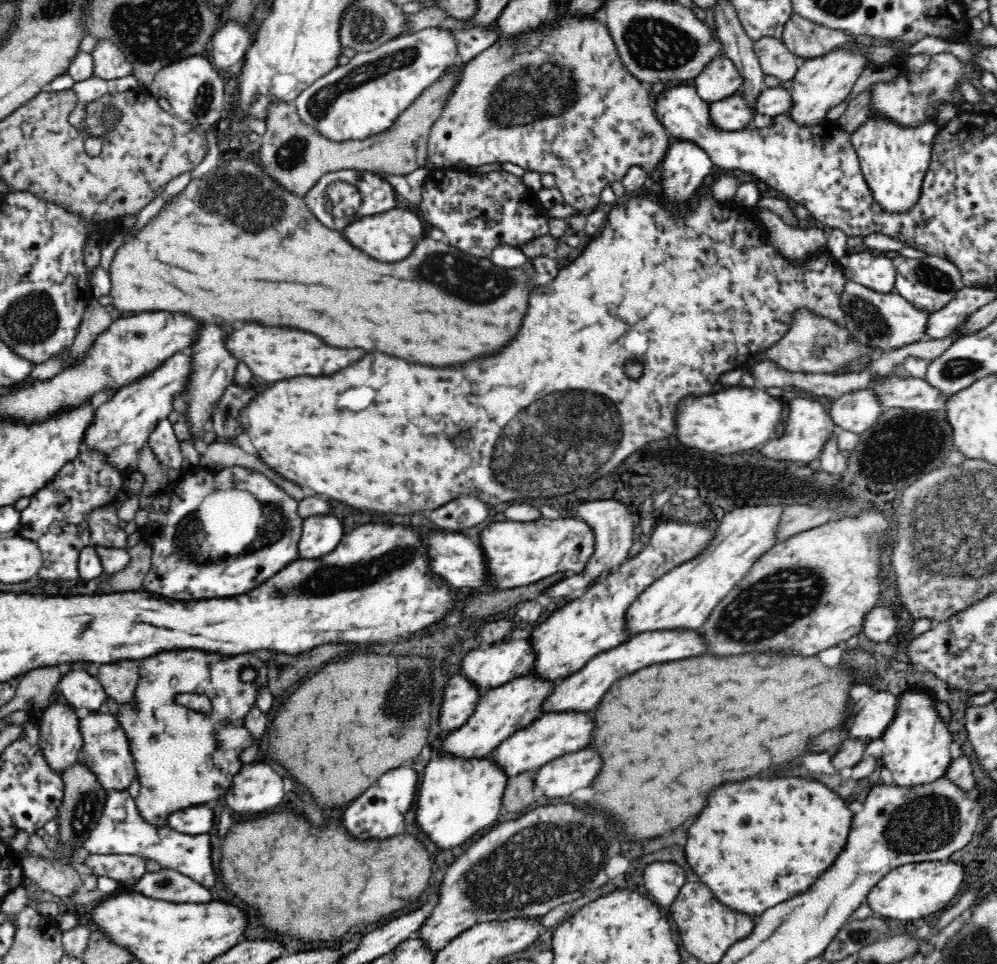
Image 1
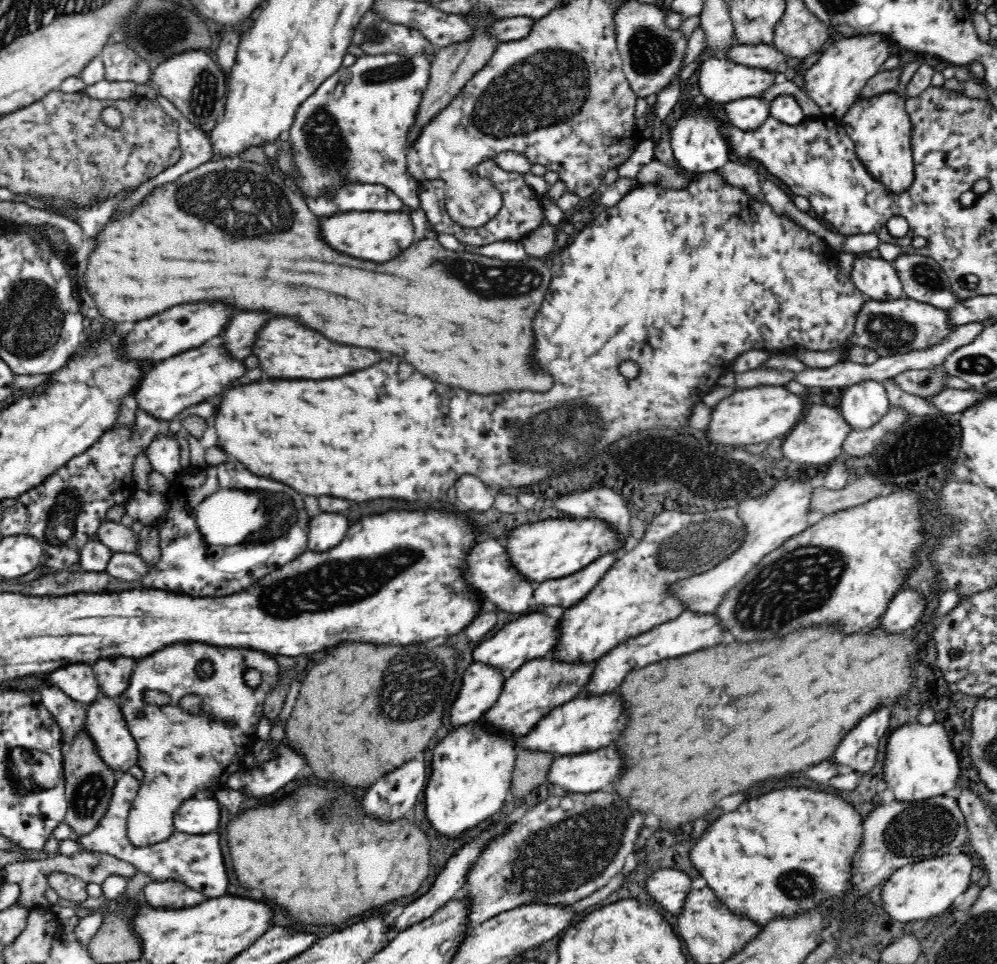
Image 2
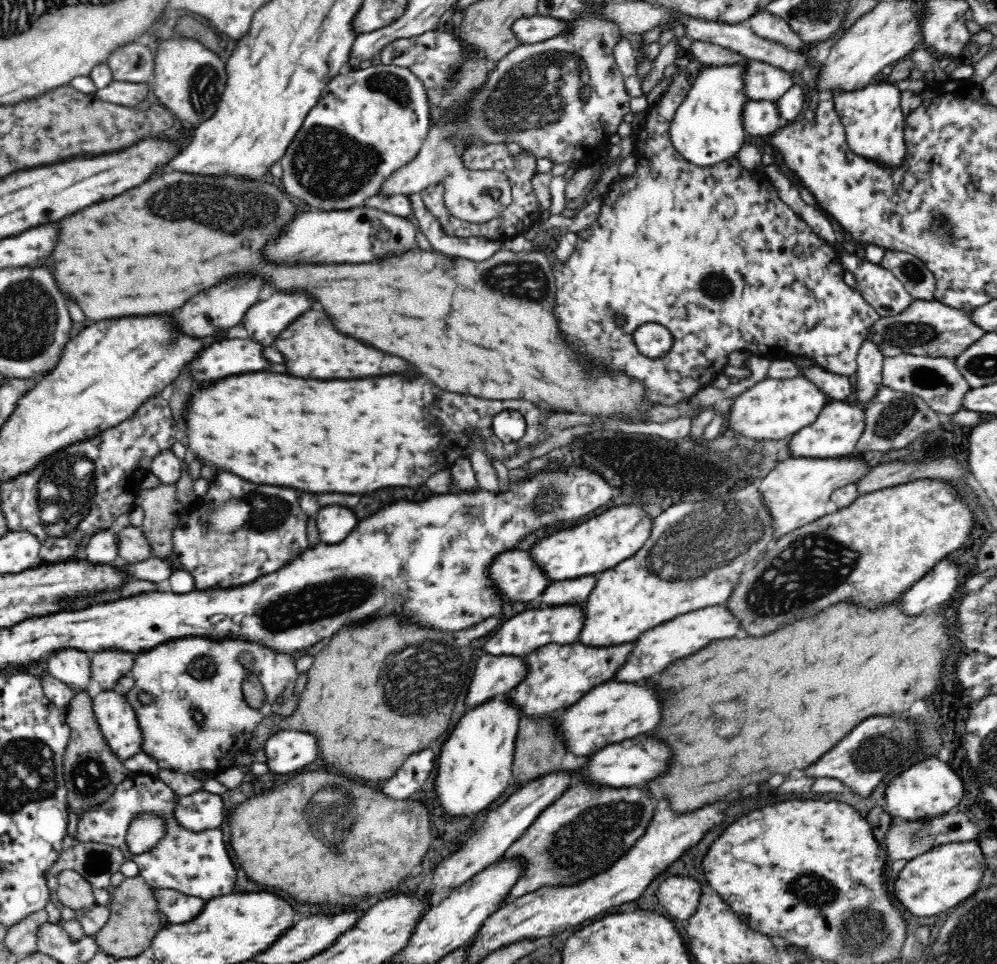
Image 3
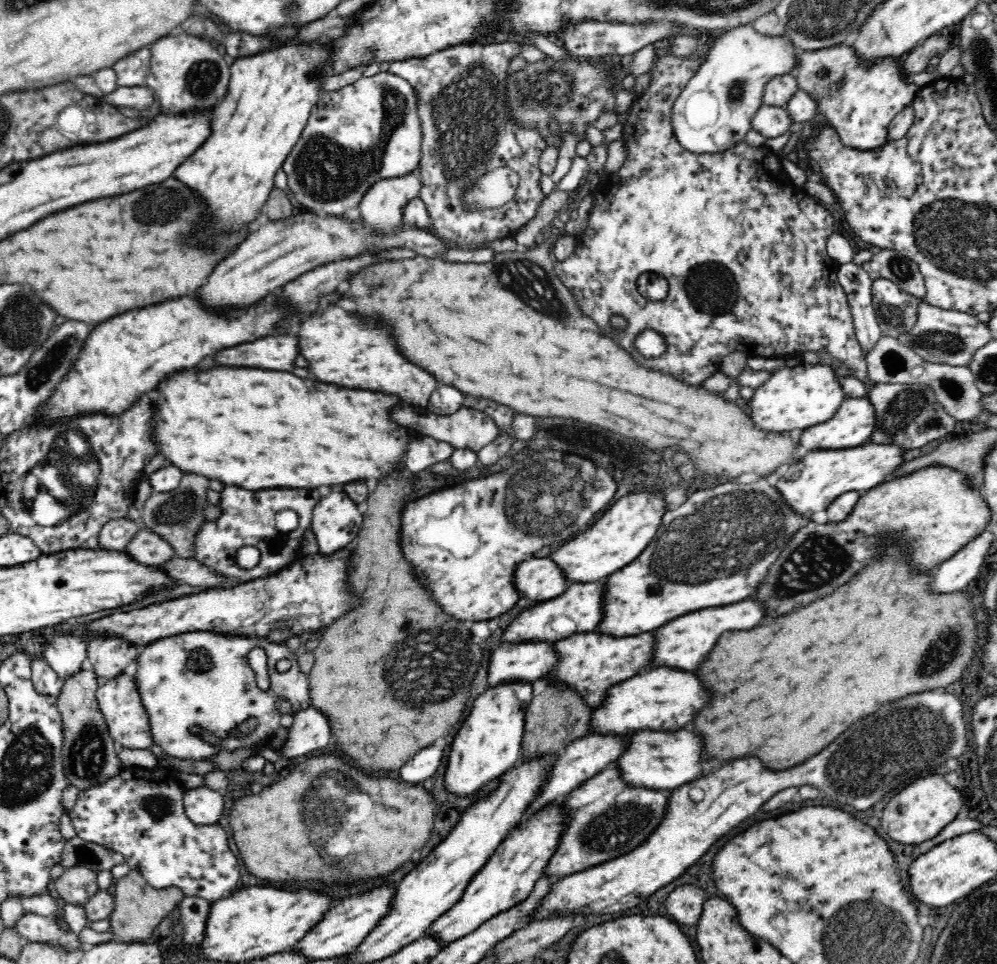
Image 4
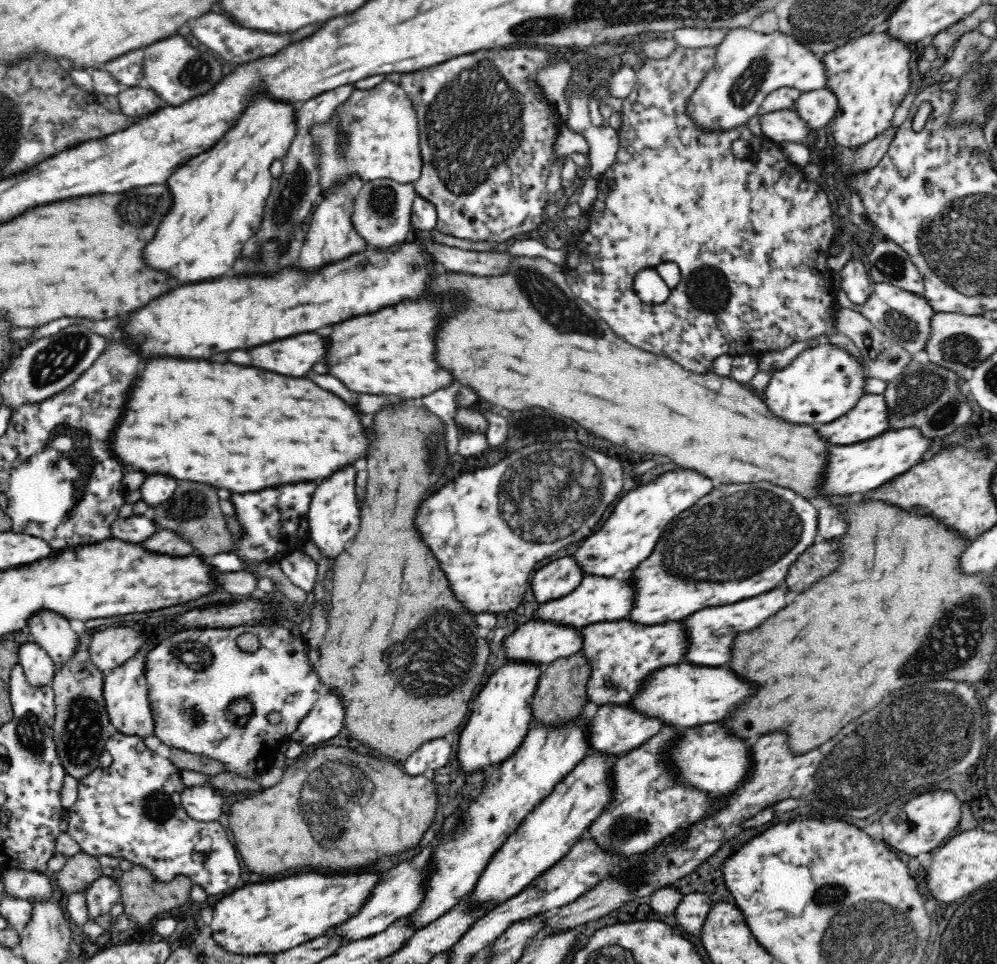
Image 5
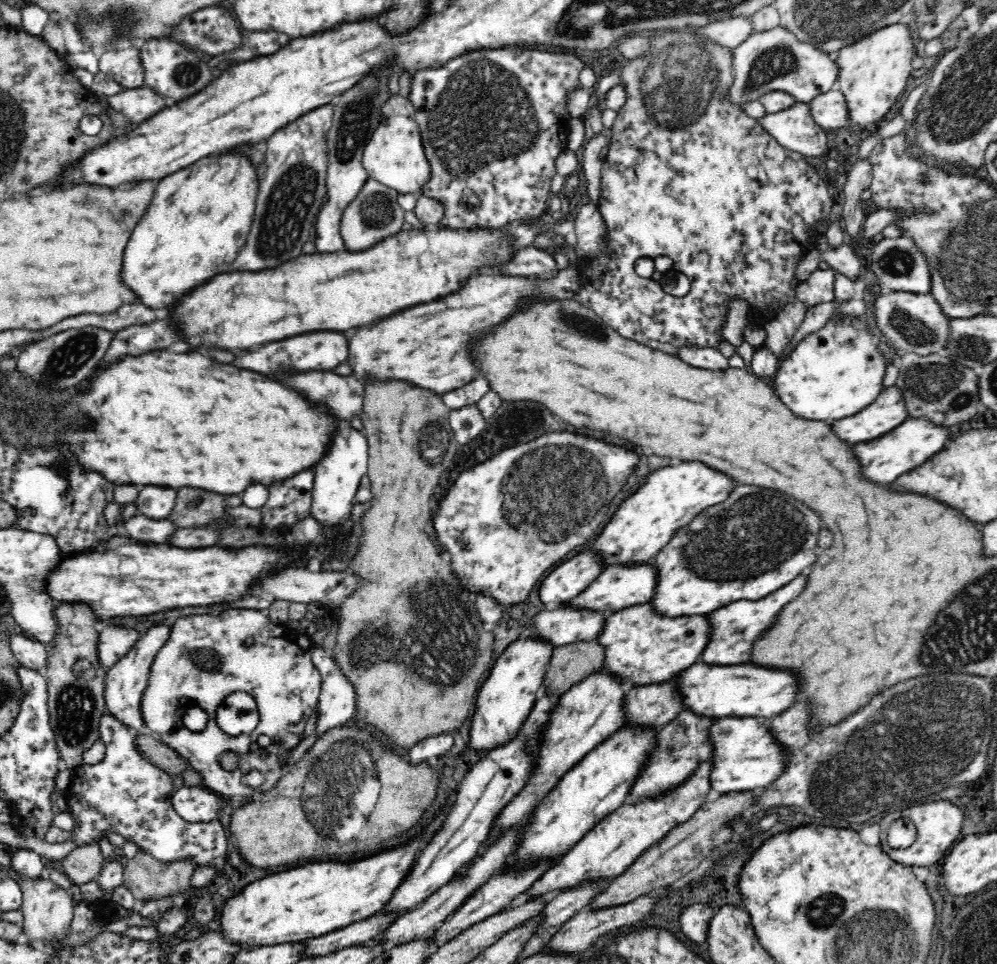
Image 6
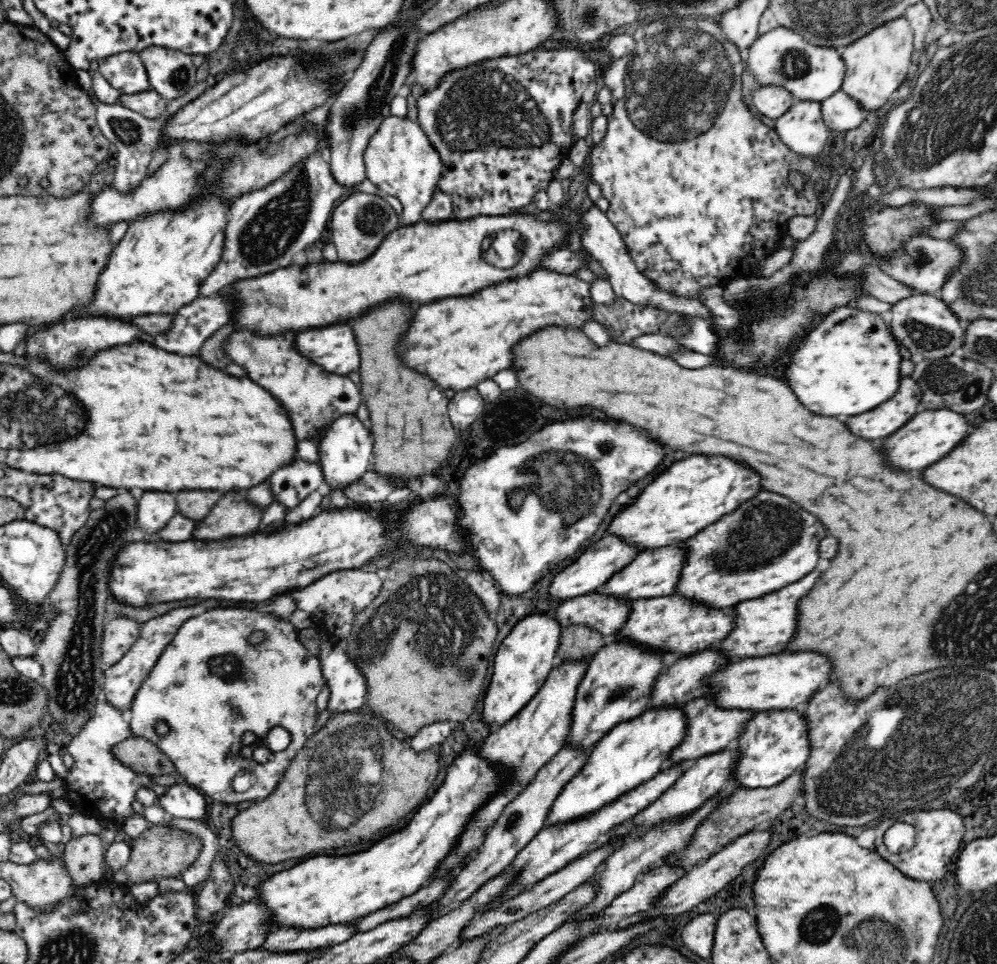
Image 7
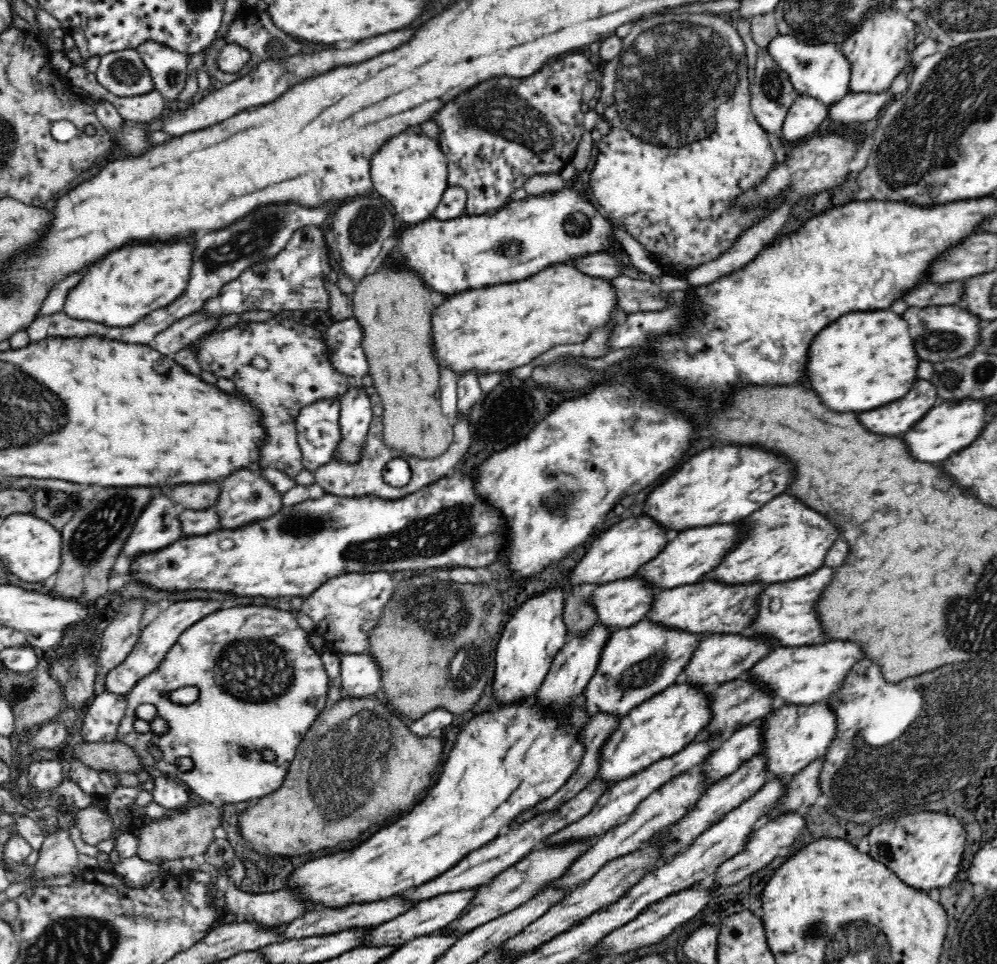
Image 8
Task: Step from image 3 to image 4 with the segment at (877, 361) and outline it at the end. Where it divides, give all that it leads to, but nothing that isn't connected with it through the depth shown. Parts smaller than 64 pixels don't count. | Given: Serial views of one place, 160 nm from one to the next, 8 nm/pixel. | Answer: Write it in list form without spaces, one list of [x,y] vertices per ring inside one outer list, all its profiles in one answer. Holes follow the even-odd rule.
[[[854,263],[840,265],[837,277],[848,297],[855,335],[866,356],[878,338],[884,335],[873,309],[873,280],[860,265]]]

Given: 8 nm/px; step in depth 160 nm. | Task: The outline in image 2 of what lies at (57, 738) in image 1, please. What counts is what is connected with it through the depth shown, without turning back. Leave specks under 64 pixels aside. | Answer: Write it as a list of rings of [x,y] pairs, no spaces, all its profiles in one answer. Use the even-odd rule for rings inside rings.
[[[54,684],[41,688],[40,691],[42,704],[52,713],[62,729],[65,748],[74,740],[76,732],[80,732],[82,726],[85,726],[87,713],[81,702],[73,700]]]

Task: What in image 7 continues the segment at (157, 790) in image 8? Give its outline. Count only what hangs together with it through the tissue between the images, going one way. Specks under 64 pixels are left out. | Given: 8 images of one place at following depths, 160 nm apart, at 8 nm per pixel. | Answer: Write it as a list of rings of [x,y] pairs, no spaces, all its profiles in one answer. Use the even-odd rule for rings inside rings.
[[[178,781],[166,786],[166,790],[159,796],[158,804],[167,812],[167,816],[204,821],[209,800],[195,787]]]

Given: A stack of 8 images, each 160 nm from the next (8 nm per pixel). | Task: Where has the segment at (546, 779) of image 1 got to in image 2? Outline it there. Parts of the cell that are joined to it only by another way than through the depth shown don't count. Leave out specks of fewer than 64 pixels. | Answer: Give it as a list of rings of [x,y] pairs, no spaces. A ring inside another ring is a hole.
[[[600,748],[598,752],[561,755],[552,763],[548,785],[560,784],[565,791],[598,792],[606,784],[614,784],[622,774],[622,754],[616,748]]]

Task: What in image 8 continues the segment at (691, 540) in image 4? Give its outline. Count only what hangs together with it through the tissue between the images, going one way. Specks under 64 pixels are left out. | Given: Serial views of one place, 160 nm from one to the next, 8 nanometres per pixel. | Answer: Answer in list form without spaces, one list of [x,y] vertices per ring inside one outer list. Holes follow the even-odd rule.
[[[790,494],[776,496],[742,521],[747,528],[745,539],[730,551],[716,570],[704,575],[703,580],[726,584],[762,582],[769,585],[802,578],[824,566],[824,554],[830,552],[830,544],[840,538],[840,530],[826,516],[808,508]]]

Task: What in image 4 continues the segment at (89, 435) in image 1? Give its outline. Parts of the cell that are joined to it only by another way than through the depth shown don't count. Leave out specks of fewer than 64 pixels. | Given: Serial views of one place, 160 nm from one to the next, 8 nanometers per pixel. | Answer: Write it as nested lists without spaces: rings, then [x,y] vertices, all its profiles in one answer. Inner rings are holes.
[[[280,334],[250,344],[240,344],[230,350],[222,350],[216,354],[216,360],[220,366],[246,366],[292,372],[298,354],[298,338]]]

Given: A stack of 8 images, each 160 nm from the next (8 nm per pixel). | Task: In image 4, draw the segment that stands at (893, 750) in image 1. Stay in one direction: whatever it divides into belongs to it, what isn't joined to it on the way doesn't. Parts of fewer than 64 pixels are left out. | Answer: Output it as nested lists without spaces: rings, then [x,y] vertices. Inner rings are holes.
[[[928,776],[904,787],[888,802],[882,816],[884,832],[900,844],[920,846],[923,842],[940,834],[945,826],[960,816],[960,794],[942,778],[942,776]]]

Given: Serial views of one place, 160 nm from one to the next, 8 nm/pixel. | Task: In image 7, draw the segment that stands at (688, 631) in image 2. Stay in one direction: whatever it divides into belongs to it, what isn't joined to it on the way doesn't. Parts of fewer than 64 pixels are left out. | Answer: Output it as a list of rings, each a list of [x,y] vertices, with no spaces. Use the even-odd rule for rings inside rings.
[[[814,570],[778,592],[770,592],[770,594],[758,596],[758,600],[744,600],[735,605],[736,626],[732,629],[732,634],[718,642],[719,650],[728,656],[730,661],[733,661],[732,656],[736,656],[735,660],[744,659],[746,656],[750,658],[750,656],[766,656],[766,654],[782,652],[796,634],[798,602],[802,596],[806,596],[814,588],[818,578],[820,578],[820,572]]]

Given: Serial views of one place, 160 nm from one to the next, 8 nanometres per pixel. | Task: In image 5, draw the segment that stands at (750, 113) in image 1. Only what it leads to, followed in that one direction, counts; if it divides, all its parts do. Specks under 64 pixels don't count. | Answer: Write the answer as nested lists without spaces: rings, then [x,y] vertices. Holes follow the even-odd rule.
[[[796,109],[774,111],[761,116],[761,134],[774,142],[796,142],[808,145],[812,129],[801,119]]]

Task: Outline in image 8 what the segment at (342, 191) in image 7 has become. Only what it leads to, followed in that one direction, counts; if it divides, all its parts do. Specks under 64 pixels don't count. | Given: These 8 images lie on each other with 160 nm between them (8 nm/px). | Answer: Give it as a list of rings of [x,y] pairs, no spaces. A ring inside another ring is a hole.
[[[286,204],[286,206],[266,206],[266,208],[258,208],[258,212],[252,212],[250,216],[242,218],[240,222],[212,232],[208,236],[202,236],[198,240],[193,240],[194,250],[192,250],[192,266],[190,266],[190,278],[186,284],[186,290],[170,304],[162,306],[150,312],[141,318],[136,324],[124,328],[106,328],[102,324],[94,324],[94,322],[80,322],[80,320],[72,320],[70,316],[66,316],[64,312],[60,314],[52,314],[52,316],[42,316],[38,320],[34,320],[28,326],[28,334],[32,342],[38,342],[42,338],[48,336],[66,336],[66,338],[82,338],[82,336],[102,336],[108,340],[122,340],[122,342],[130,342],[130,344],[148,344],[152,345],[155,336],[167,329],[174,321],[180,320],[185,316],[194,314],[201,310],[203,306],[215,296],[220,294],[222,286],[232,280],[236,280],[244,270],[264,258],[278,255],[290,240],[292,232],[296,232],[302,226],[322,226],[327,220],[330,206],[320,208],[320,210],[308,210],[308,208],[300,208],[294,204]]]

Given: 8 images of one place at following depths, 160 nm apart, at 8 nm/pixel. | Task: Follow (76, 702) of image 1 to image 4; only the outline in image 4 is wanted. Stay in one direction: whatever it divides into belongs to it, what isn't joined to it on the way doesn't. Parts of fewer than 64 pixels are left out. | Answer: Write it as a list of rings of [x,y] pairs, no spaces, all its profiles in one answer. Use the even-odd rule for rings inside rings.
[[[56,632],[46,642],[43,658],[63,679],[82,668],[82,662],[87,657],[88,640],[74,634]]]

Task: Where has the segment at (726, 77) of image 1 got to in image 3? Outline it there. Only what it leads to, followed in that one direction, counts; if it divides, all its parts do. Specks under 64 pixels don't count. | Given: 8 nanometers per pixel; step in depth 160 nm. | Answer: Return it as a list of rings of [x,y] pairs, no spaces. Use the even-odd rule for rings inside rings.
[[[749,60],[746,90],[750,101],[776,103],[796,83],[793,75],[766,62]]]

